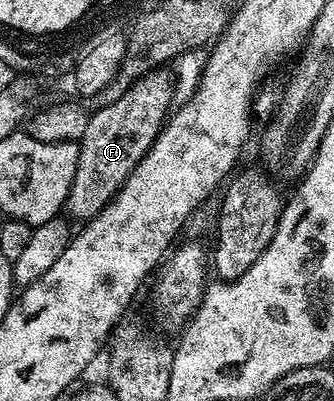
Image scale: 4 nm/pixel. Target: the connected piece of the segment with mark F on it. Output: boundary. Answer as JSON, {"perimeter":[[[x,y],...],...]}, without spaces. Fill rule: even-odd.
{"perimeter":[[[140,76],[113,103],[101,105],[88,116],[85,135],[77,143],[79,158],[73,183],[69,187],[66,212],[86,223],[97,216],[123,185],[125,179],[147,154],[155,136],[163,128],[173,93],[170,80],[163,77]]]}

